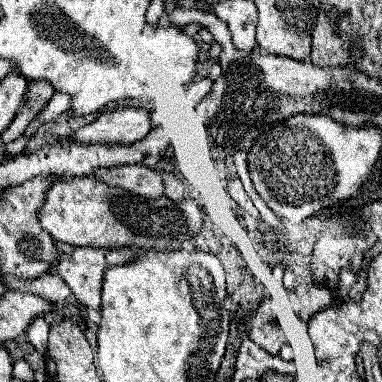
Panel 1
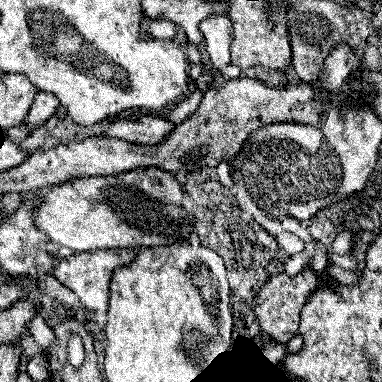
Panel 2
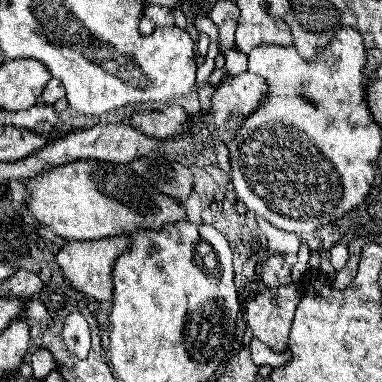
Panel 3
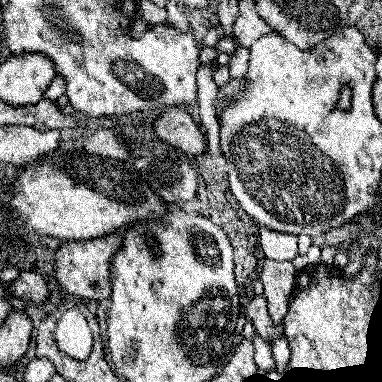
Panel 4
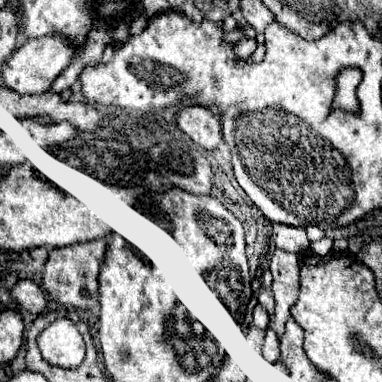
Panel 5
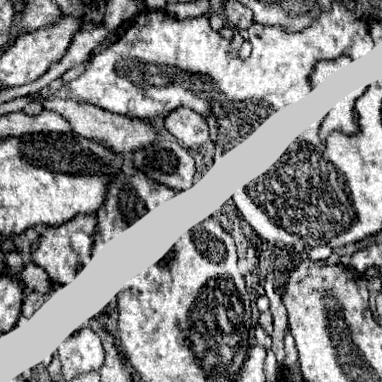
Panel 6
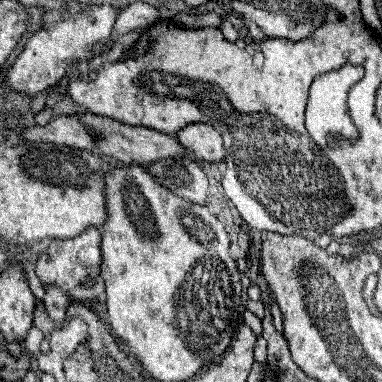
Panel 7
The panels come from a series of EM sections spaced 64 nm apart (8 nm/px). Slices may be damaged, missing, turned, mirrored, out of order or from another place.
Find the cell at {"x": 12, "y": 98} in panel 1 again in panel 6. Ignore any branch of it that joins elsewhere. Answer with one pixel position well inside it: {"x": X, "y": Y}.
{"x": 27, "y": 60}

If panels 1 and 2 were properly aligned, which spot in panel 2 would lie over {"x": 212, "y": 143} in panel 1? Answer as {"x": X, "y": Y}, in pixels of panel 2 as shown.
{"x": 198, "y": 159}

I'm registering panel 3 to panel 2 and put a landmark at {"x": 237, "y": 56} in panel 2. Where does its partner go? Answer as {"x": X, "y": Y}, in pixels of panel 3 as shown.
{"x": 242, "y": 45}

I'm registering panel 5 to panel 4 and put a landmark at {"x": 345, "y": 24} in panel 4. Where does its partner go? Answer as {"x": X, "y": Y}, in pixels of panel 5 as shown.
{"x": 350, "y": 20}

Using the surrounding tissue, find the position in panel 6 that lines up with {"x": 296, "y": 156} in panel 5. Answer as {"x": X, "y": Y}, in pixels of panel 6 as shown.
{"x": 296, "y": 173}

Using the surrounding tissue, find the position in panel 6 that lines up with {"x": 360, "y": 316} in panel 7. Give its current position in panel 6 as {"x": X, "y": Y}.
{"x": 365, "y": 323}

